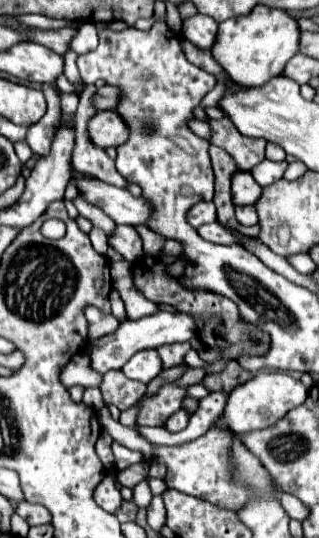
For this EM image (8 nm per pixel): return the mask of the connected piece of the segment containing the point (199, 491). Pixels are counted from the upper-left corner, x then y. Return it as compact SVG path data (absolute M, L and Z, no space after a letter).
M103 407L99 411L99 421L103 425L103 431L107 431L121 445L125 445L129 449L135 449L135 451L143 451L143 455L145 455L147 461L165 463L167 465L165 481L169 479L169 487L171 489L177 489L177 491L187 493L187 495L193 495L193 497L207 499L209 503L215 503L219 507L229 507L233 511L237 511L239 507L243 507L247 503L247 499L251 497L251 493L243 485L233 483L233 479L229 475L231 467L229 467L229 455L227 455L227 451L231 447L231 435L227 433L227 429L215 425L203 437L195 439L193 443L179 445L179 447L155 447L155 445L147 443L135 431L135 427L125 427L119 421L115 421L111 417L111 413L109 413L107 407Z

